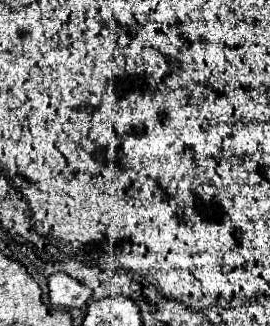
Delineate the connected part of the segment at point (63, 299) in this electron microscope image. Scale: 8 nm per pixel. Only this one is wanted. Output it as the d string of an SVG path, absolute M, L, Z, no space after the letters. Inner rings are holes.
M65 273L49 277L49 299L55 307L83 307L91 297L91 289Z

